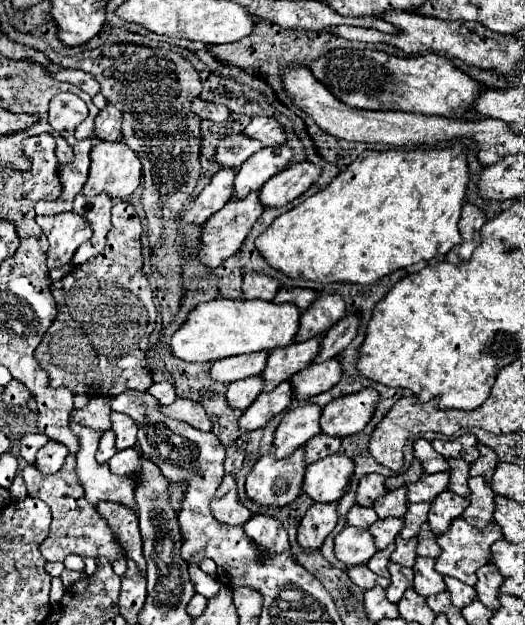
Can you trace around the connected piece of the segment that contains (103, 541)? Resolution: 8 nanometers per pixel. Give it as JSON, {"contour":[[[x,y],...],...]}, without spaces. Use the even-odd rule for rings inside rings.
{"contour":[[[70,453],[64,467],[54,475],[44,475],[36,465],[26,465],[20,475],[28,487],[28,495],[42,499],[52,509],[50,533],[44,543],[40,543],[40,553],[48,561],[64,561],[64,557],[68,555],[80,555],[92,557],[96,561],[104,557],[114,563],[116,559],[124,557],[124,551],[120,551],[120,545],[116,543],[116,539],[112,539],[112,529],[108,527],[108,523],[104,523],[96,507],[92,507],[92,503],[84,499],[84,489],[76,473],[76,455]]]}

